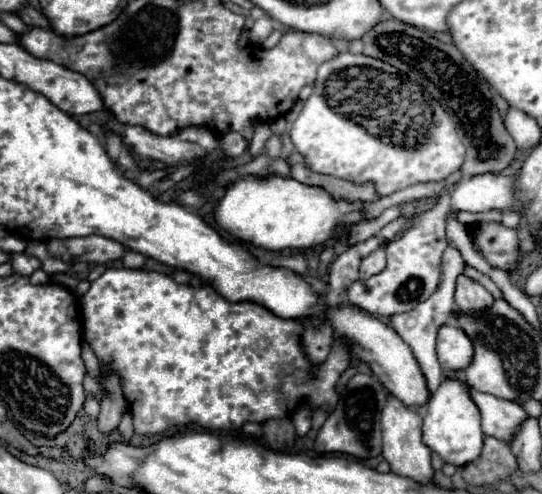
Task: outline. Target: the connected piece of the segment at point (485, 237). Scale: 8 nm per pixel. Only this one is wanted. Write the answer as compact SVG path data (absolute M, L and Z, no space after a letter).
M477 222L469 226L469 236L477 240L481 256L505 272L517 264L517 232L499 222Z

